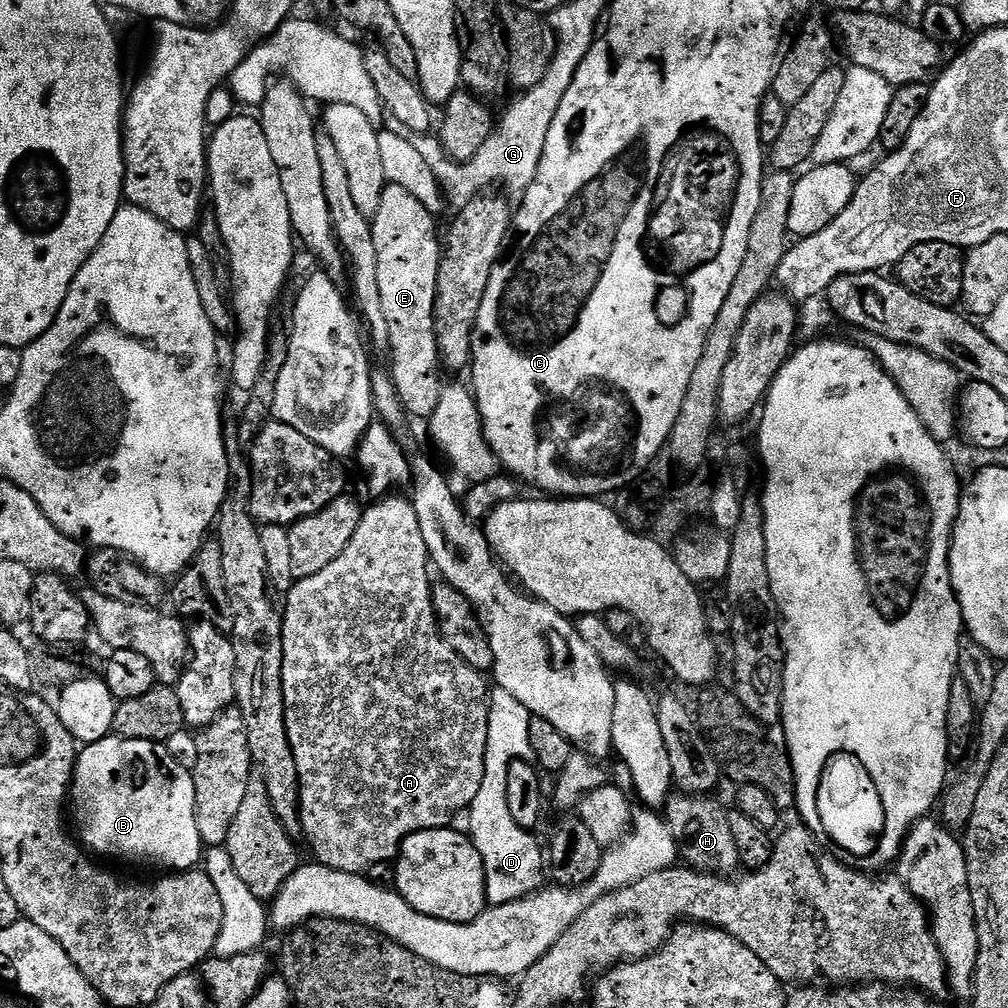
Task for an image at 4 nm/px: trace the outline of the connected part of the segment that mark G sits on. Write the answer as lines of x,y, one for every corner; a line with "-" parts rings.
520,95
512,100
513,104
504,112
504,117
499,117
495,125
492,137
484,143
482,150
474,154
474,158
466,161
453,160
446,158
444,148
439,139
432,134
417,134
414,130
402,126
398,118
389,115
386,120
386,128
390,134
396,134
399,138
411,140
414,149
422,154
423,161
436,176
439,187
443,189
447,203
453,209
464,208
469,202
480,193
487,191
490,184
497,180
504,184
507,190
516,194
523,195
537,177
537,168
546,146
546,134
550,134
550,126
546,122
538,122
538,118
526,116
526,102

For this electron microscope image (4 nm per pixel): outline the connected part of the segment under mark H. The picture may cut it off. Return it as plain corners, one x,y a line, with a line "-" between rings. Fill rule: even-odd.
672,794
662,808
662,816
669,828
678,830
678,852
687,867
709,874
732,874
740,859
738,846
734,846
734,838
730,835
729,809
712,798
708,794

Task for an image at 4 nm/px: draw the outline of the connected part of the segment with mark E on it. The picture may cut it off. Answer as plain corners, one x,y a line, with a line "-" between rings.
387,183
375,216
371,217
374,250
378,256
378,294
382,296
382,314
388,327
388,352
392,356
390,375
400,404
409,417
429,418
438,406
442,381
436,371
441,371
442,361
436,341
436,278
442,251
441,241
436,240
437,217
418,202
409,191

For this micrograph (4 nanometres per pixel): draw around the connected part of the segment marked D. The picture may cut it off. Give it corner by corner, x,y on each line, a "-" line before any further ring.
498,687
491,689
488,697
488,741
486,742
486,754
484,755
484,773
482,774
482,786
478,786
478,794
474,794
474,802
468,808
470,814
470,835
474,846
478,850
478,854
482,858
484,863
484,893
488,896
488,904
495,906
497,904
509,904
515,900
523,900
532,895
533,892
537,891
541,887
542,881
546,876
546,856
542,851
540,852
540,844
532,837
533,833
529,829
522,828
514,822
514,818
510,818
510,805
506,802
506,774
510,770
512,761
517,758
528,758
531,757
532,751
530,750
530,722
532,721
533,715
531,712
526,710
526,706
522,706
522,702
518,702
518,698
514,698
514,694
509,694
508,691
502,690

